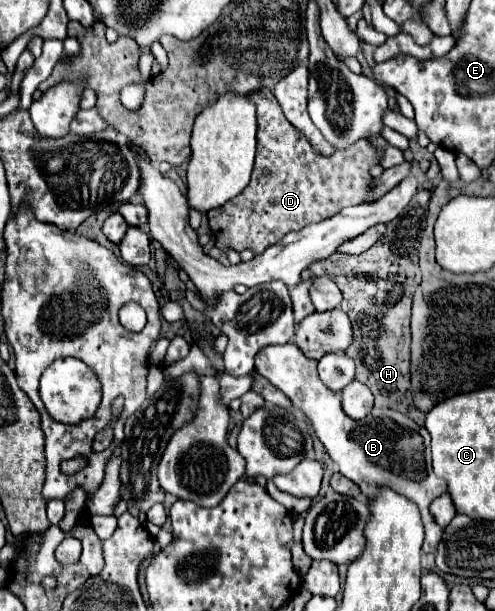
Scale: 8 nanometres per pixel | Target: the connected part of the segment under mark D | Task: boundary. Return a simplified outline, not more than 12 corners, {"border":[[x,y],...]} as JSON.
{"border":[[270,89],[250,93],[252,179],[208,213],[220,251],[260,255],[366,203],[376,149],[324,157]]}

